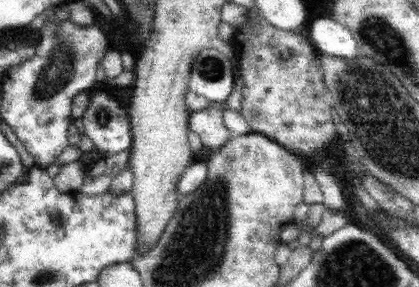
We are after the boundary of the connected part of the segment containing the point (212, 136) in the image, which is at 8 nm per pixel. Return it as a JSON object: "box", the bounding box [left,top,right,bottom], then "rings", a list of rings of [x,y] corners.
{"box":[188,103,230,162],"rings":[[[214,103],[201,111],[191,111],[188,128],[196,132],[204,142],[206,153],[202,161],[206,162],[211,153],[218,151],[229,139],[230,132],[223,121],[223,111],[219,104]]]}

